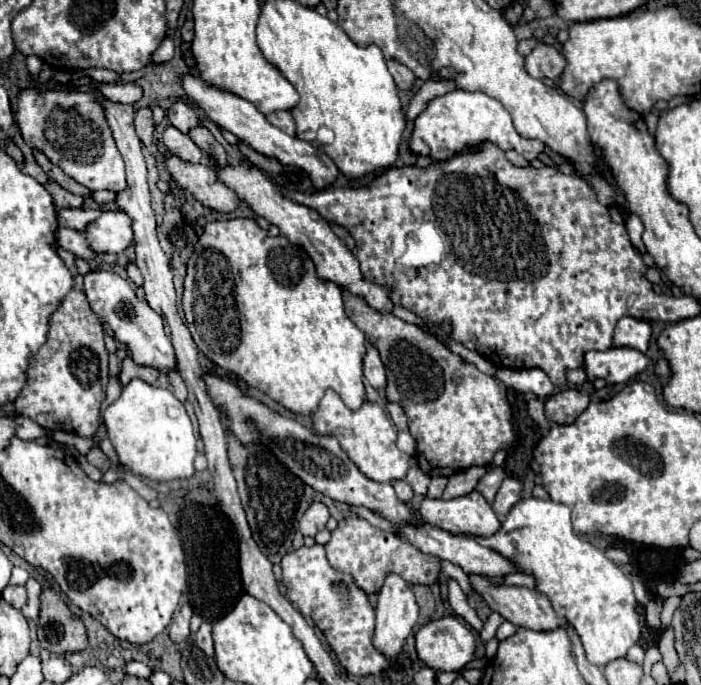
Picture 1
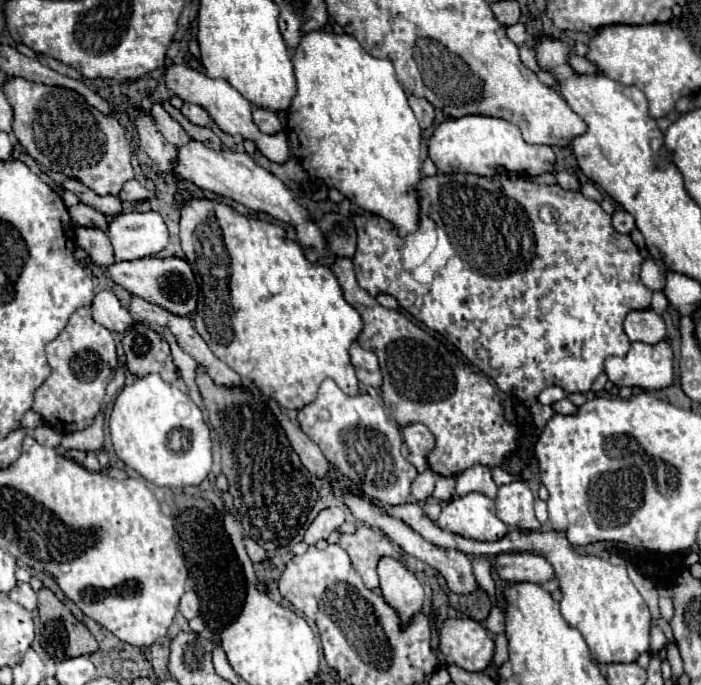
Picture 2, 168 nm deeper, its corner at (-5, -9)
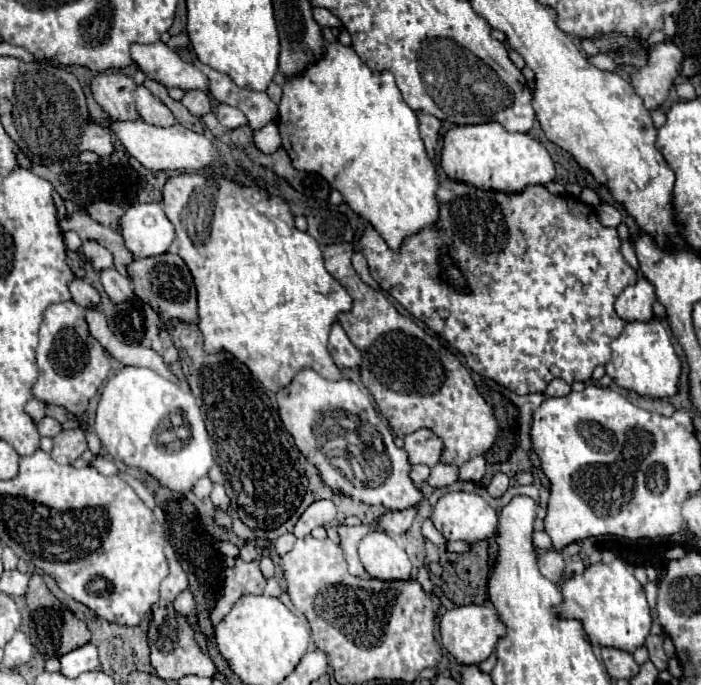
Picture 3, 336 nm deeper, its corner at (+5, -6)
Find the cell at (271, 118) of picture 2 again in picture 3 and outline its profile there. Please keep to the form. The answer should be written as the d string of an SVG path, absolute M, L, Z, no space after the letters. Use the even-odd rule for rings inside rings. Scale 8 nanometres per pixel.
M218 104L218 106L216 106L216 116L218 116L220 124L224 124L224 126L230 128L230 130L248 124L246 114L244 114L240 108L232 108L232 106L228 106L228 104Z

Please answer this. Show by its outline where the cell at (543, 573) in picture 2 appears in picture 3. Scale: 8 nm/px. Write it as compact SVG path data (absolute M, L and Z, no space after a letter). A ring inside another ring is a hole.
M544 550L538 556L538 568L544 578L548 578L550 582L558 582L564 574L564 558L556 550Z

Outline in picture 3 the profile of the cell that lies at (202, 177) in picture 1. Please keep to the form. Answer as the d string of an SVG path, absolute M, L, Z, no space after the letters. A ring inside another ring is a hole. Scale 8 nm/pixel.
M122 72L100 74L90 82L96 102L110 114L112 120L140 120L134 108L136 84Z

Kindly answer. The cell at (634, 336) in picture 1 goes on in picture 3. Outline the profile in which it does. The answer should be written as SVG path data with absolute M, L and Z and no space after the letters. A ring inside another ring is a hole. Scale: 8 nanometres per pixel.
M642 278L636 284L624 288L614 308L624 322L650 322L654 318L652 314L654 302L656 302L654 286L646 278Z

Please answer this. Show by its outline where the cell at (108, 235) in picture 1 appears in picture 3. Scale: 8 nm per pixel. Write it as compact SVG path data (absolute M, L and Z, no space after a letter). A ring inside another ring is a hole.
M132 204L118 220L124 246L136 256L164 254L174 240L172 224L160 204Z

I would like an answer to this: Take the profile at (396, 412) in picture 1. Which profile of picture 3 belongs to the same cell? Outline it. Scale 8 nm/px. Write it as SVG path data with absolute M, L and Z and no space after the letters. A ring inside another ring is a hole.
M420 428L404 438L404 450L408 452L410 464L428 464L434 466L440 460L442 442L428 428Z

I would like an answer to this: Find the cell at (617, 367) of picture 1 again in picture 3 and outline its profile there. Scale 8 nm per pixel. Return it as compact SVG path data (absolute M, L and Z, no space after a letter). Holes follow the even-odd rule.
M654 318L648 324L628 322L622 334L612 342L612 358L606 364L606 374L616 382L616 386L624 390L632 390L640 396L670 398L672 394L676 394L678 376L680 376L680 360L660 320Z

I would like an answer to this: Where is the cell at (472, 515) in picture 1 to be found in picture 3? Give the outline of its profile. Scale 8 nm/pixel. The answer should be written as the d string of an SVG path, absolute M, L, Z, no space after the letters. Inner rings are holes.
M460 490L460 492L448 492L448 494L440 496L440 500L436 502L434 512L432 512L432 522L446 536L446 540L480 542L480 540L488 540L496 534L498 514L482 496Z

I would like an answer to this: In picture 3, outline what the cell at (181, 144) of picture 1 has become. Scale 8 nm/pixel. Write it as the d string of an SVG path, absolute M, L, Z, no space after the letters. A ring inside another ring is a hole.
M138 86L136 90L136 110L142 116L142 120L152 126L176 124L176 118L172 118L172 112L158 98L154 98L144 86Z

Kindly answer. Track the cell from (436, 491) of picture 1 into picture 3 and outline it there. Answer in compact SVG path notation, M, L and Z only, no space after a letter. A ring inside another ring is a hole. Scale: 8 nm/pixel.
M436 464L430 470L430 478L428 484L436 490L446 488L450 484L454 484L458 480L458 468L456 466L448 466L448 464Z

